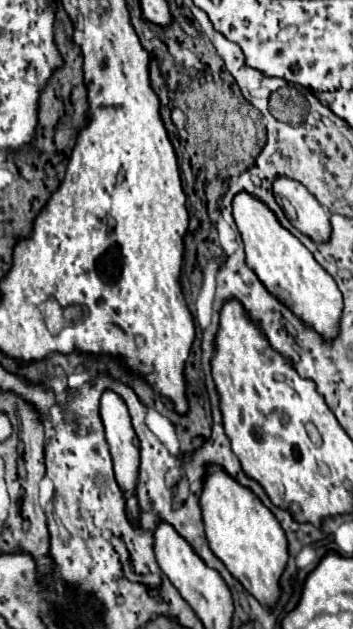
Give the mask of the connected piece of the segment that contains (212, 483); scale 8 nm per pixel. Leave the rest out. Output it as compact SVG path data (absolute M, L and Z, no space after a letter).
M222 468L208 470L200 504L210 550L224 562L228 572L248 594L272 610L282 596L280 576L288 564L288 540L274 514Z

